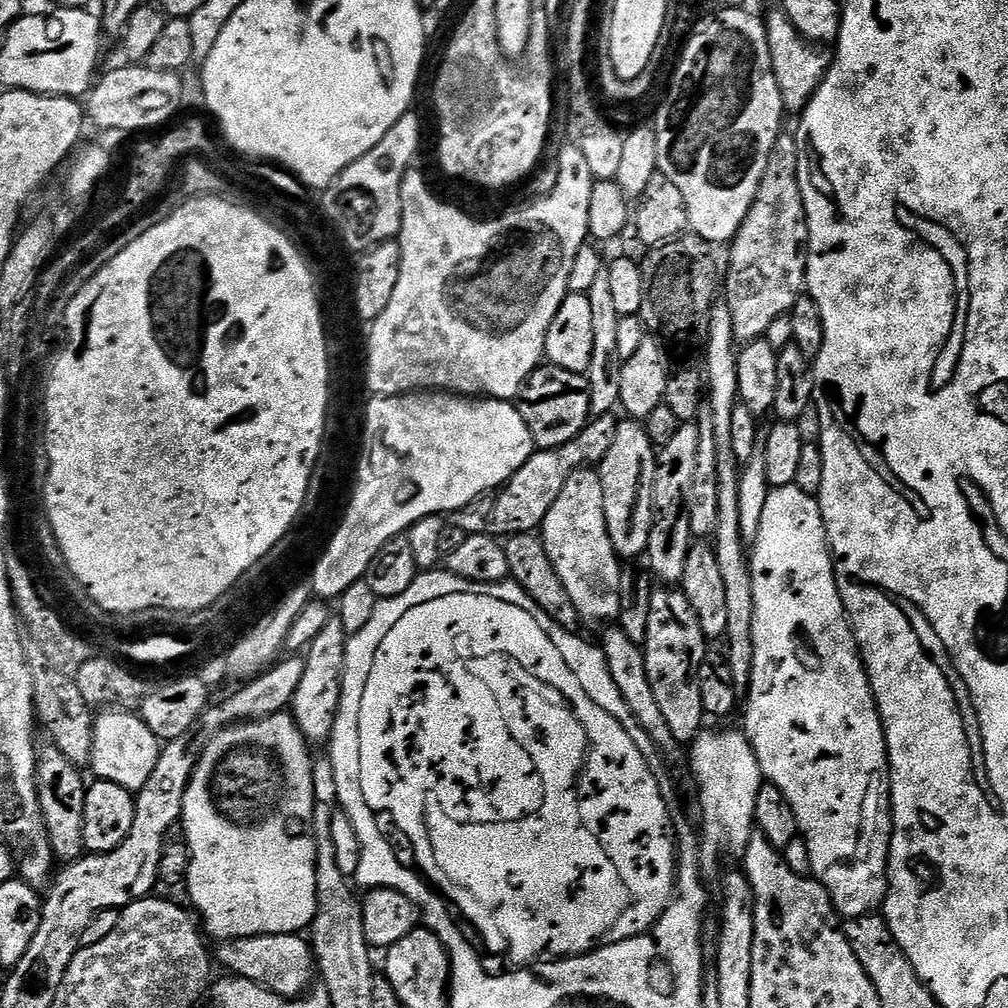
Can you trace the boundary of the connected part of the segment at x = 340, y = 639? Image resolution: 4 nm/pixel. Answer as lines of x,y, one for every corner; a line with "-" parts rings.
325,619
318,638
310,642
303,653
304,669
302,682
294,690
290,703
290,715
296,721
296,727
309,745
320,744
332,734
332,724
340,711
340,691
344,685
344,645
346,633
339,619

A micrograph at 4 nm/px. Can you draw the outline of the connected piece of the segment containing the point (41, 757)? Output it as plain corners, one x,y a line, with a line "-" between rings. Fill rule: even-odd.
51,746
41,747
36,762
36,791
40,793
40,809
48,826
48,839
57,857
76,858
81,855
82,822
84,821
84,790
86,780
80,777
81,769

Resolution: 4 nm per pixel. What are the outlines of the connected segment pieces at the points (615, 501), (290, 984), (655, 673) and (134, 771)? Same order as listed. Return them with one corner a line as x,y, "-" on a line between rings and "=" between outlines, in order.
631,418
617,423
614,444
598,465
598,479
603,496
603,511
609,542
617,557
636,558
648,546
650,516
640,512
640,483
644,480
644,460
655,461
658,452
650,442
643,423
=
290,932
247,936
237,940
226,940
215,949
214,956
227,971
257,984
259,988
273,992
276,996
300,998
309,991
312,976
314,980
314,957
311,943
303,935
=
653,591
649,598
649,618
642,643
646,678
650,678
650,690
674,738
679,742
688,742
701,731
703,724
700,723
706,720
700,688
696,685
698,666
706,660
706,637
690,602
679,591
660,591
664,592
=
104,710
95,717
92,733
91,774
95,779
114,782
130,793
138,793
146,782
150,782
150,774
154,774
154,766
158,766
158,758
162,742
146,726
139,715
132,710

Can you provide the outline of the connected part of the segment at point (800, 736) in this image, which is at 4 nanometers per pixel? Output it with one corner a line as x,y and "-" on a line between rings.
795,486
772,488
762,506
762,518
754,529
754,535
756,541
750,544
753,590
752,672
746,685
748,705
744,708
742,731
752,743
761,777
780,791
785,804
792,809
792,819
796,822
799,835
806,842
811,875
828,891
832,906
841,917
864,916
867,912
876,912
883,905
884,896
888,893
888,842
892,830
890,800
886,795
888,747
884,741
880,709
876,707
872,688
868,685
868,674
864,671
864,662
860,658
860,649
856,647
856,637
852,634
844,603
836,589
836,572
832,568
828,535
824,532
824,520
820,517
817,497

